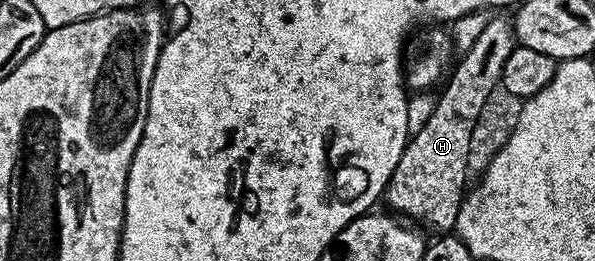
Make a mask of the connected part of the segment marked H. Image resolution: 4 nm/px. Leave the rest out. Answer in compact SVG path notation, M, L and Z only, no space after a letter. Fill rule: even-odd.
M507 16L489 17L492 18L481 27L480 34L473 39L464 58L461 61L459 58L447 74L432 114L425 119L424 126L417 133L415 130L409 136L402 159L398 159L398 167L394 167L392 178L388 180L387 208L401 218L413 217L421 221L425 230L433 229L436 235L448 235L455 230L460 204L464 202L466 186L469 184L468 156L474 123L478 123L478 115L486 99L490 99L490 95L498 88L502 67L506 67L510 51L518 44Z

